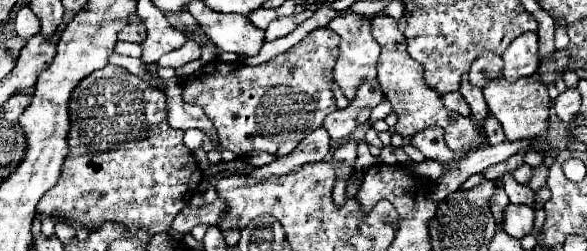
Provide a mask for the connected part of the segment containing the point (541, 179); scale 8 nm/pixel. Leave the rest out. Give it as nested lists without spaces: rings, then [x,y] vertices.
[[[540,165],[540,167],[534,169],[534,175],[532,175],[532,179],[530,179],[528,185],[530,185],[534,191],[538,191],[542,185],[546,185],[546,177],[548,177],[548,169],[546,169],[544,165]]]

